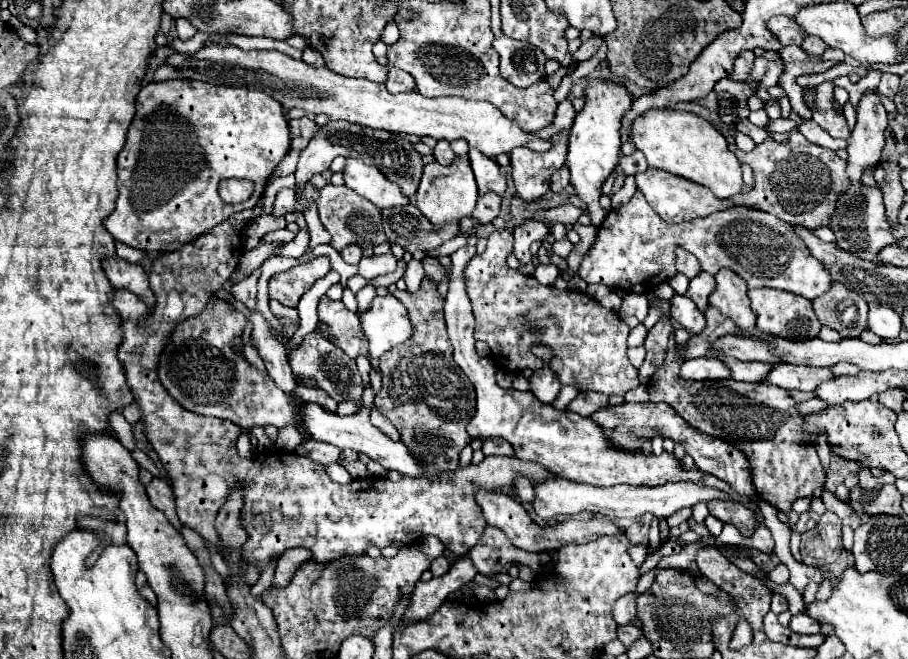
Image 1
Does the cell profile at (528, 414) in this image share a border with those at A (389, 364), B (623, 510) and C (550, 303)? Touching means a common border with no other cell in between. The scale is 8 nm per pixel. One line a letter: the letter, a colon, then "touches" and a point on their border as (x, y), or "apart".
A: touches (461, 369)
B: touches (621, 483)
C: touches (469, 298)

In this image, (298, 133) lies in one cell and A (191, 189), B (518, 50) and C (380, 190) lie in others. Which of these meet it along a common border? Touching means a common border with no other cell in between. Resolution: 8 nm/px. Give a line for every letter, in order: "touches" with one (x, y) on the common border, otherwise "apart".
A: touches (289, 133)
B: apart
C: apart

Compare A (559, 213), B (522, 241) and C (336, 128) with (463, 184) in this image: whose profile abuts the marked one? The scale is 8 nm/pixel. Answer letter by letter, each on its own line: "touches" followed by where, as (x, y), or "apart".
A: apart
B: apart
C: touches (419, 182)

